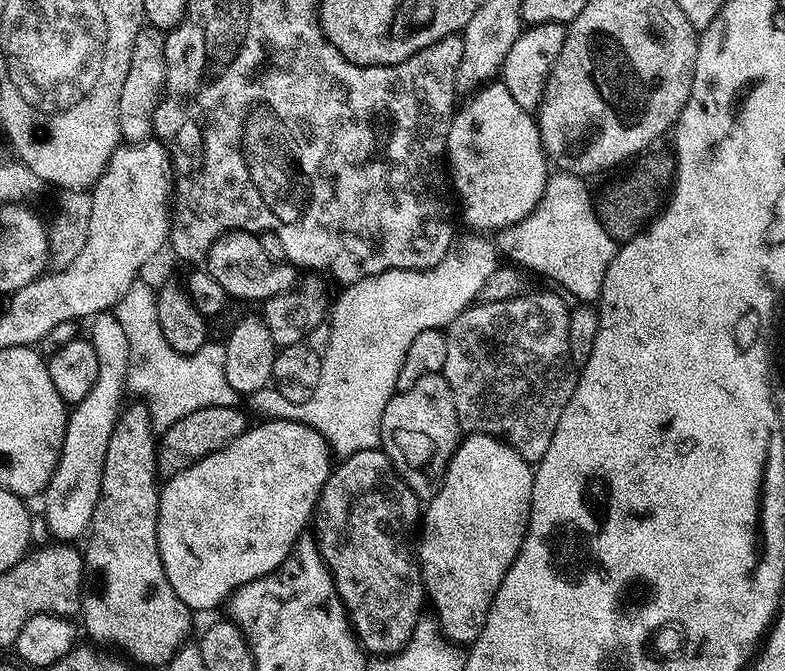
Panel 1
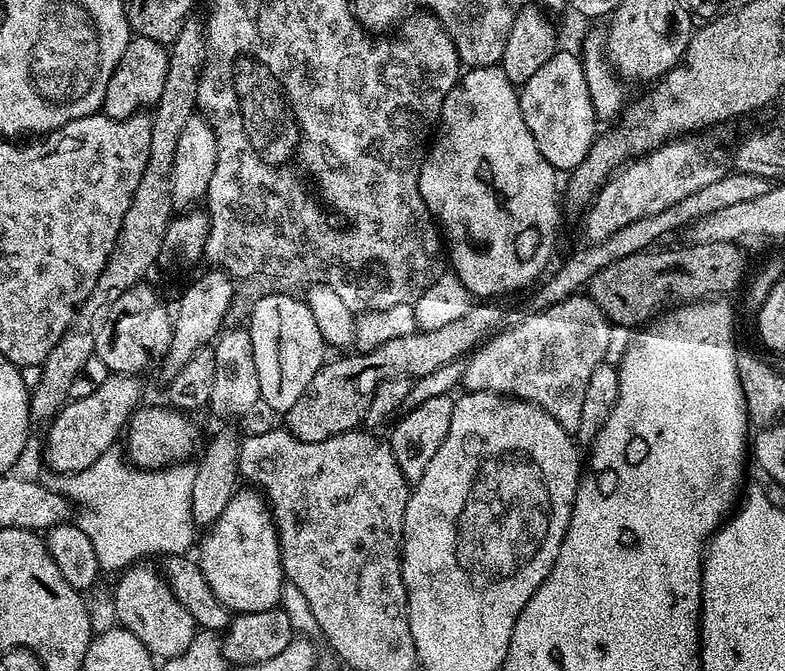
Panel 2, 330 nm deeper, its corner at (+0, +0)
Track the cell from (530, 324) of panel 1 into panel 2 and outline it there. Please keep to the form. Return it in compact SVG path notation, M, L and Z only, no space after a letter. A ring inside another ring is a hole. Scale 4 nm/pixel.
M587 295L566 297L540 311L533 311L513 328L505 327L487 339L464 360L463 387L469 392L496 392L500 396L511 396L538 405L562 430L569 434L579 433L582 422L582 402L586 395L586 382L594 374L594 366L605 363L607 343L610 342L610 322L602 310Z

